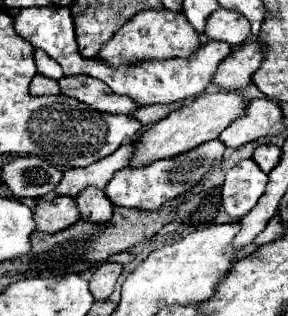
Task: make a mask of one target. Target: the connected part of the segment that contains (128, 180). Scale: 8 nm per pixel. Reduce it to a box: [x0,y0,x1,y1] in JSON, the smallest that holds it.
[105,140,227,210]

